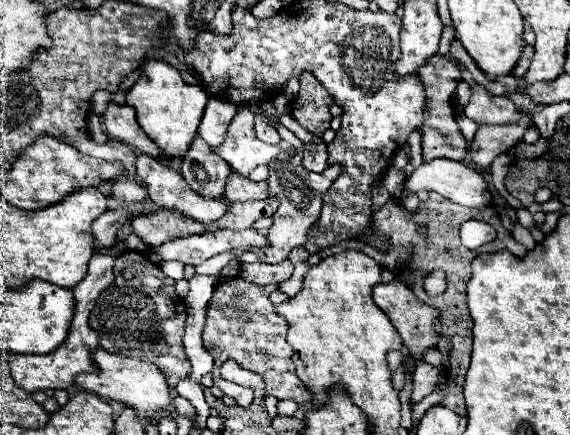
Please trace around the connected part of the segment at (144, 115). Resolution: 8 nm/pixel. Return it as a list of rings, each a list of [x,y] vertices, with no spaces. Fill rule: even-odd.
[[[146,57],[140,71],[142,71],[140,79],[126,93],[126,105],[136,109],[136,119],[144,129],[144,133],[170,159],[182,157],[188,151],[192,139],[196,137],[196,129],[200,125],[208,95],[206,91],[202,91],[202,87],[184,83],[180,77],[180,71],[160,57],[154,57],[154,59]]]

